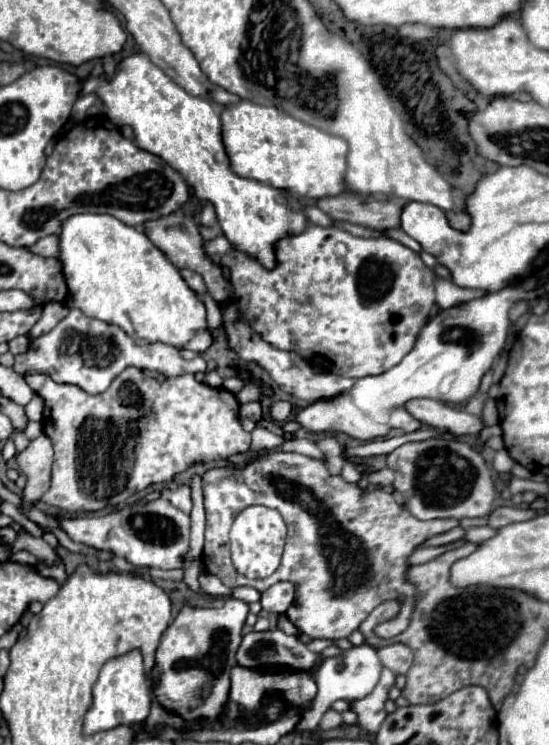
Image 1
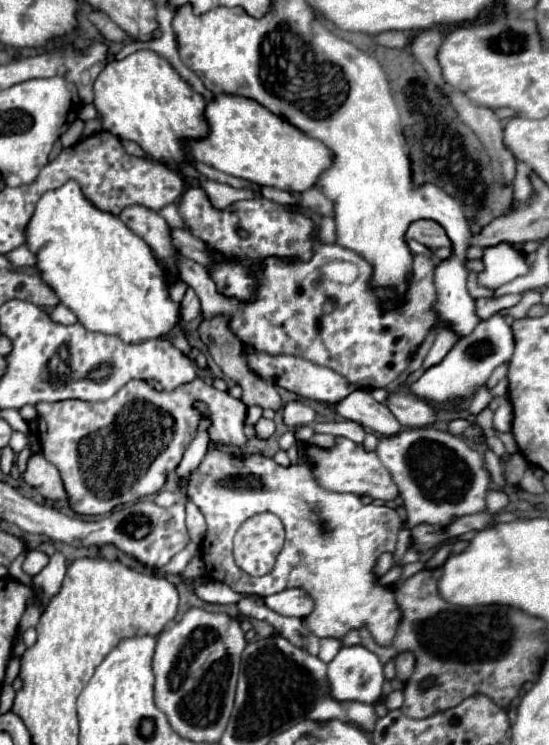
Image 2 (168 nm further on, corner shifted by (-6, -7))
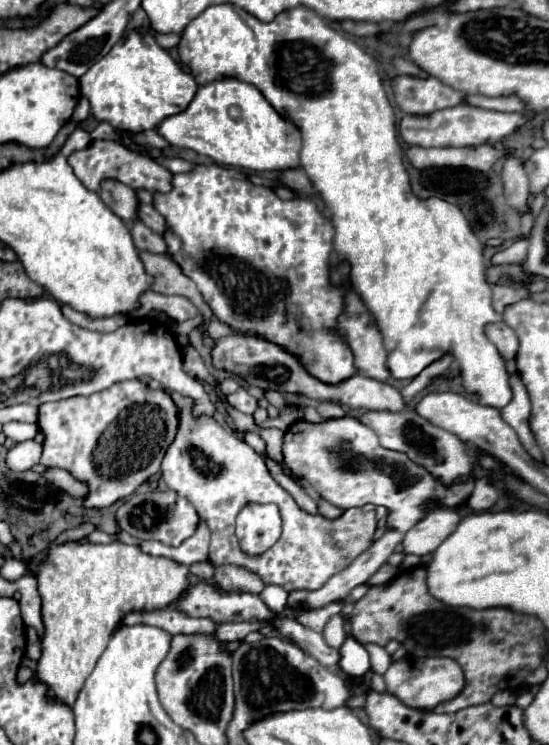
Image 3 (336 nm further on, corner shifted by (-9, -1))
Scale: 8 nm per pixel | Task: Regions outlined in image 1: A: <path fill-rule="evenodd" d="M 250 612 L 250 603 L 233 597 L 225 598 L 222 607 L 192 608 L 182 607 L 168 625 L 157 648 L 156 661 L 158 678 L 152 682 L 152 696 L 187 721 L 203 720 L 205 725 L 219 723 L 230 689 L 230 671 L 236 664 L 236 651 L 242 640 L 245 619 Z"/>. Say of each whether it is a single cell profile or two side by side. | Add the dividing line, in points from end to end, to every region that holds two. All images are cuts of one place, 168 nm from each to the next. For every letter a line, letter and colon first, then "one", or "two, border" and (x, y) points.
A: one

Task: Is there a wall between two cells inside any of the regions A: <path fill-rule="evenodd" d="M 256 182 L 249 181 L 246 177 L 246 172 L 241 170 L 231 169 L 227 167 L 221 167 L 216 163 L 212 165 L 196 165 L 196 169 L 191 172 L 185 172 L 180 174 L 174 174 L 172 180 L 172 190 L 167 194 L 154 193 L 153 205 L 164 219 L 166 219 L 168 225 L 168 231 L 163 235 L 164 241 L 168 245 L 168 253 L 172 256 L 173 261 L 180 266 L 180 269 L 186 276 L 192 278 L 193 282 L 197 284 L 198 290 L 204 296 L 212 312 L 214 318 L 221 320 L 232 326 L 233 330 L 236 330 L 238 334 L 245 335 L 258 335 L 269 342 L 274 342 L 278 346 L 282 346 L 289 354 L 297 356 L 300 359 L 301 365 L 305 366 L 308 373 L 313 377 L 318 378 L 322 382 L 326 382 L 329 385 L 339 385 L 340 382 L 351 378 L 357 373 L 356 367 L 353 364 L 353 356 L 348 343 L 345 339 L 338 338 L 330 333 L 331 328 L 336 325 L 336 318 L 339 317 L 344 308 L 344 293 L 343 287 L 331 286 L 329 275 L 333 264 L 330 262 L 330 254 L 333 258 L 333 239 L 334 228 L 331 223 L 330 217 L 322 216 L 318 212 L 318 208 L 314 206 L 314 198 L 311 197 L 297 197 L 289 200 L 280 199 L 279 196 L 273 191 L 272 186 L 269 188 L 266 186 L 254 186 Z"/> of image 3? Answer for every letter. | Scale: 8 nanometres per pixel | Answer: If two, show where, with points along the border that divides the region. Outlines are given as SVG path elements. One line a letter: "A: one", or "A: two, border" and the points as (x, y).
A: one

